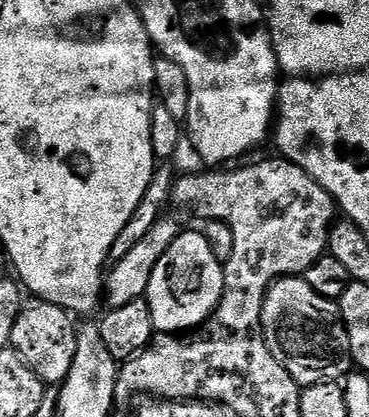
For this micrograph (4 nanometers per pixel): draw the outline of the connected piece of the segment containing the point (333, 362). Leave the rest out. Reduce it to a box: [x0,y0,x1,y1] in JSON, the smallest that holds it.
[262,277,353,388]

